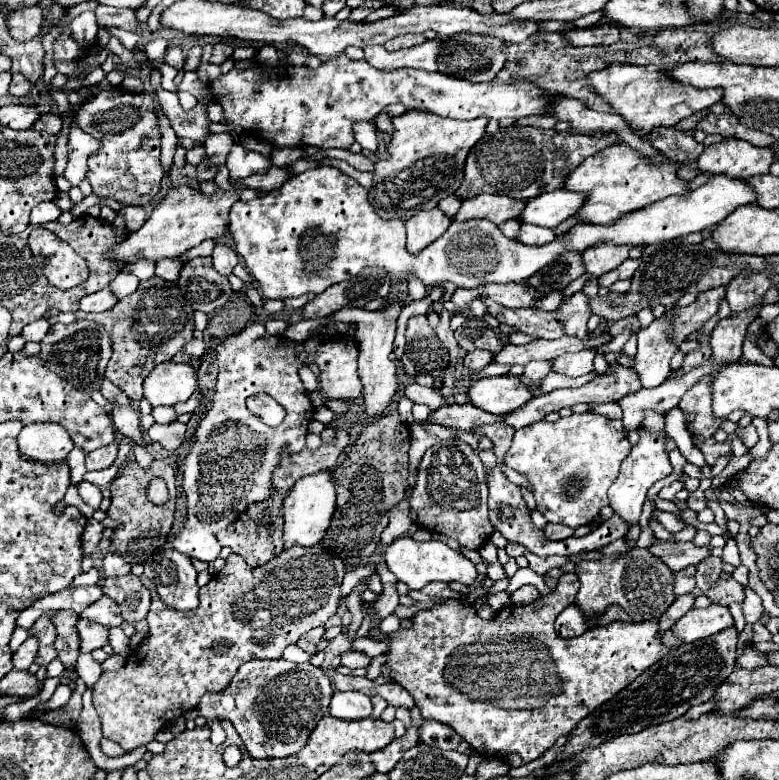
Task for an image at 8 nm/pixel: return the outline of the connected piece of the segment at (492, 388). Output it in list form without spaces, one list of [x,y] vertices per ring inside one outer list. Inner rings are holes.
[[[482,377],[466,387],[468,401],[488,413],[506,415],[532,399],[532,389],[518,377]]]

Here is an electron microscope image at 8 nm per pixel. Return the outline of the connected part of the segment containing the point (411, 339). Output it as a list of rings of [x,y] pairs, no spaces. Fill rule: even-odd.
[[[412,315],[406,329],[406,353],[400,359],[406,375],[428,373],[440,377],[450,365],[450,355],[436,333],[430,329],[426,315]]]

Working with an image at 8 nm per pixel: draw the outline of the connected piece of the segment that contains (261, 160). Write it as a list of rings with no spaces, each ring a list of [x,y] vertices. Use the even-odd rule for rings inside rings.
[[[234,145],[226,159],[232,181],[242,181],[242,179],[250,177],[252,173],[262,173],[264,169],[268,169],[268,163],[270,163],[268,157],[248,151],[242,145]]]

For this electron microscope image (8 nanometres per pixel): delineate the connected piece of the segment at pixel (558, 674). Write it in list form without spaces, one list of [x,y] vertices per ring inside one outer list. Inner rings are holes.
[[[566,573],[560,577],[558,587],[550,595],[544,595],[528,605],[504,607],[490,621],[480,619],[472,607],[466,607],[458,601],[446,601],[444,605],[436,605],[436,609],[430,609],[428,613],[420,613],[420,617],[414,619],[412,629],[398,629],[388,635],[380,631],[382,619],[376,615],[372,603],[368,603],[366,607],[370,615],[370,631],[366,637],[376,641],[392,637],[386,651],[390,681],[402,685],[414,697],[416,707],[420,709],[420,715],[424,719],[452,727],[480,755],[492,757],[516,753],[524,763],[530,763],[544,751],[548,751],[560,737],[568,735],[580,719],[612,699],[650,665],[670,653],[670,647],[662,645],[662,639],[658,637],[656,621],[614,621],[608,625],[590,627],[576,639],[558,637],[554,633],[554,619],[574,603],[576,593],[576,573]],[[546,645],[547,650],[542,652],[542,646]]]

